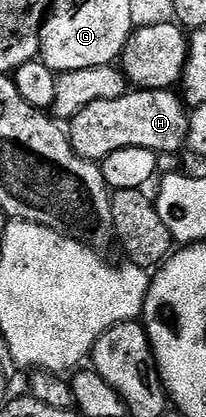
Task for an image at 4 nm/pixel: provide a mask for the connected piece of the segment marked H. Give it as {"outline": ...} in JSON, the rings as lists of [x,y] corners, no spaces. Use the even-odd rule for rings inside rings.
{"outline":[[[137,88],[118,99],[98,99],[98,103],[90,103],[90,107],[78,111],[78,115],[67,122],[66,132],[77,155],[103,163],[114,151],[122,151],[122,147],[142,147],[158,155],[183,150],[188,144],[189,120],[189,110],[179,92]]]}

